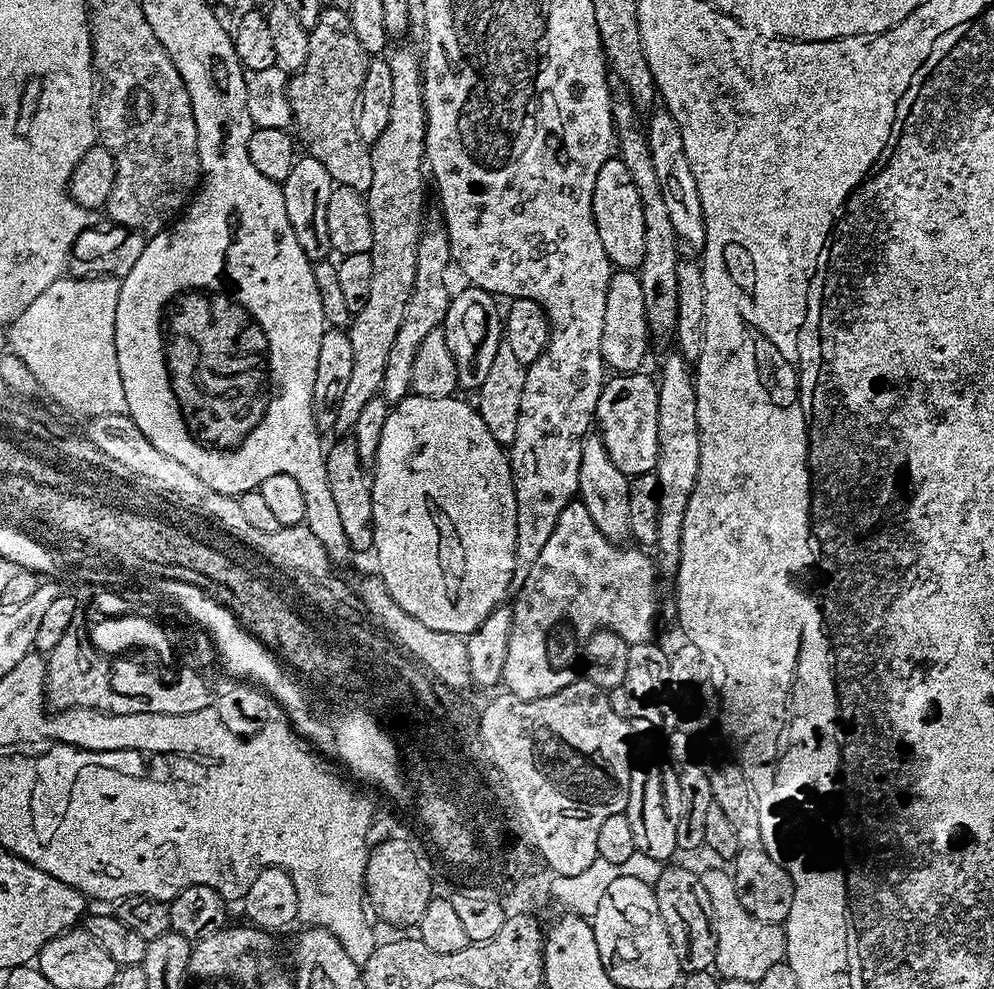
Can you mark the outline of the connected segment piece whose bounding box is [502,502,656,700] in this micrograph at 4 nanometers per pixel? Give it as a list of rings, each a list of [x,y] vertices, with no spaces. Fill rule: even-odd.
[[[579,502],[568,504],[566,510],[558,518],[558,526],[554,528],[554,534],[550,534],[545,549],[542,550],[542,554],[538,554],[538,562],[534,562],[534,566],[530,566],[528,577],[519,585],[520,593],[516,596],[516,604],[511,605],[512,629],[510,630],[510,646],[506,650],[506,666],[504,667],[502,684],[512,695],[517,696],[519,700],[546,698],[550,694],[570,686],[570,682],[577,680],[578,673],[581,671],[586,642],[590,642],[592,635],[601,628],[610,629],[611,632],[622,637],[630,646],[647,644],[653,639],[652,631],[656,628],[656,568],[652,565],[652,560],[648,557],[651,555],[647,551],[636,546],[631,546],[632,548],[624,547],[628,546],[621,546],[617,541],[608,540],[604,537],[602,530],[598,530],[598,526],[594,526],[590,514],[586,514],[584,504]]]

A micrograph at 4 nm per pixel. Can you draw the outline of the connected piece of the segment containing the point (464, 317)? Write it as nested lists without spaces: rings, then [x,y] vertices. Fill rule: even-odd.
[[[464,286],[460,293],[453,295],[448,302],[446,318],[443,322],[446,334],[446,346],[450,354],[454,354],[454,366],[458,370],[458,385],[461,389],[479,390],[482,382],[486,382],[486,374],[490,374],[490,365],[494,363],[494,354],[502,346],[502,308],[499,308],[497,297],[491,292],[475,286]]]

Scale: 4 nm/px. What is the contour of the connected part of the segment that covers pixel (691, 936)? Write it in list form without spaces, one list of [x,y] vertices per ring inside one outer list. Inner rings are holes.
[[[670,867],[662,868],[661,877],[654,885],[658,914],[662,914],[666,934],[670,934],[670,946],[674,946],[674,954],[678,954],[681,973],[707,972],[716,963],[716,935],[712,925],[710,894],[706,894],[706,886],[702,886],[699,871]]]

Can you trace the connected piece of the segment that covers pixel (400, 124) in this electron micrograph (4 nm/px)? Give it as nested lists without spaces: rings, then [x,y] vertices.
[[[407,47],[396,48],[392,56],[387,57],[393,85],[390,122],[386,122],[386,130],[382,130],[375,144],[371,145],[374,178],[370,178],[366,199],[370,210],[370,226],[374,226],[371,250],[374,274],[370,277],[370,299],[360,312],[355,313],[346,329],[354,350],[354,366],[350,370],[350,382],[342,394],[342,406],[338,406],[337,433],[351,433],[366,402],[380,395],[386,362],[394,347],[398,328],[402,326],[402,318],[406,315],[406,306],[414,290],[414,274],[418,270],[418,242],[426,223],[424,143],[428,115],[424,109],[422,56],[415,47]]]

